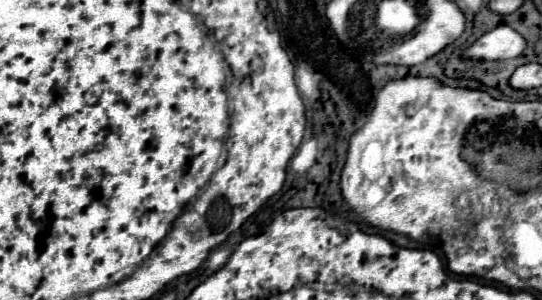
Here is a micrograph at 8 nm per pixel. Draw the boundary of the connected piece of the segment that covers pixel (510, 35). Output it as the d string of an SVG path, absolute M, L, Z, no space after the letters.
M500 24L494 30L478 38L470 48L468 56L474 60L506 60L516 58L526 50L526 38L508 24Z

